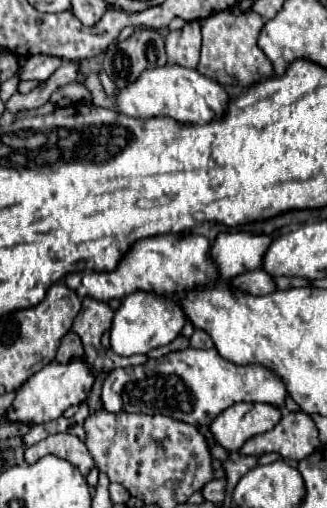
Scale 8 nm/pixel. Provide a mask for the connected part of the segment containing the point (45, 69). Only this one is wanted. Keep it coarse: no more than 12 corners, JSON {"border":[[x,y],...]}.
{"border":[[33,55],[27,59],[21,81],[49,79],[61,65],[51,55]]}

